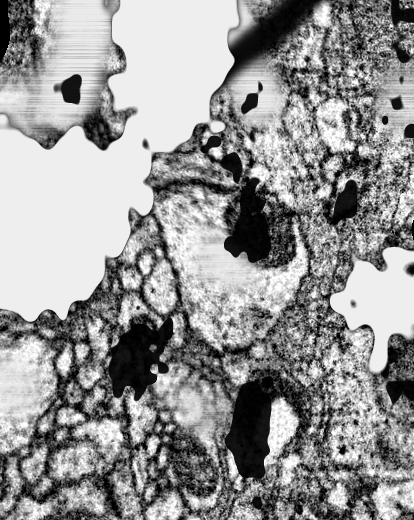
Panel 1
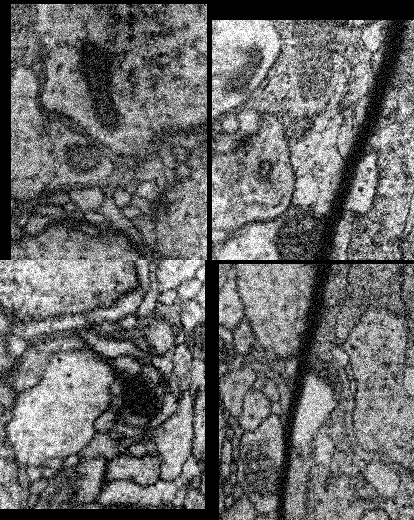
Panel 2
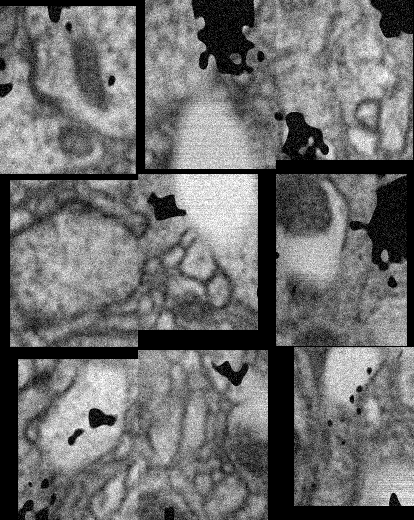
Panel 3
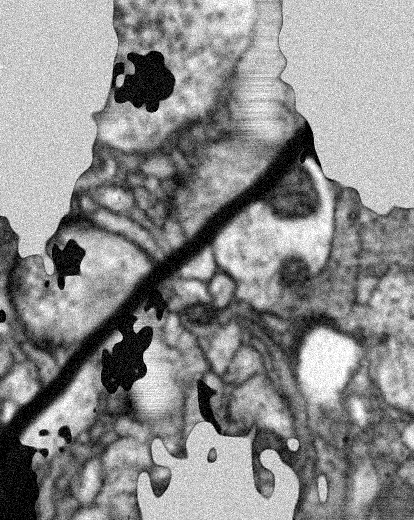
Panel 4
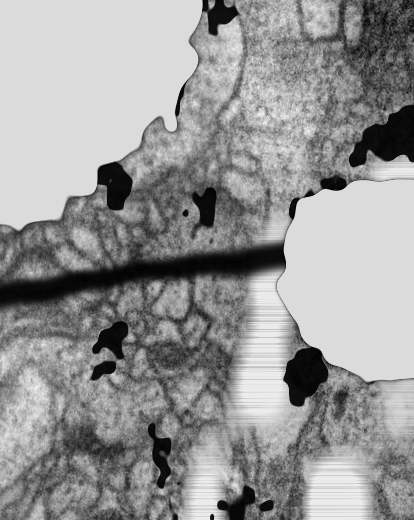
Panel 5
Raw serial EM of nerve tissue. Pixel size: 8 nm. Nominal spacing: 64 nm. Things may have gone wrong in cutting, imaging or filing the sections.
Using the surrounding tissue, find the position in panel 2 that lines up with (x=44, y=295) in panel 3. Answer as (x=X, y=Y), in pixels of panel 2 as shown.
(x=22, y=297)

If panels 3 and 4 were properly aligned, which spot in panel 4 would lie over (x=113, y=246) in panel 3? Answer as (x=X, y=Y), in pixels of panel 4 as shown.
(x=122, y=263)

